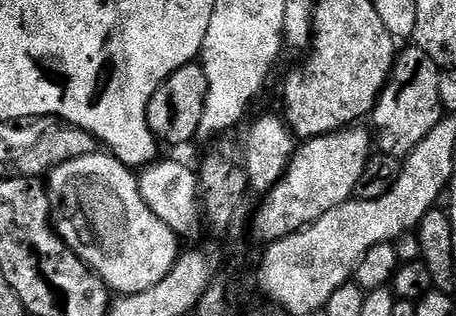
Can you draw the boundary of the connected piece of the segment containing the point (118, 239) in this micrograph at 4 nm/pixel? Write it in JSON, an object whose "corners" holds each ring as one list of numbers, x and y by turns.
{"corners":[[96,151,81,155,81,159,61,163,49,174,49,189,58,205,53,217,57,222,59,237,89,266,92,273,105,282,112,294,149,291,149,287,161,283,175,266,181,252,180,238,169,226,161,223,145,199,141,199,138,176,119,162,119,158,111,156,110,152]]}

